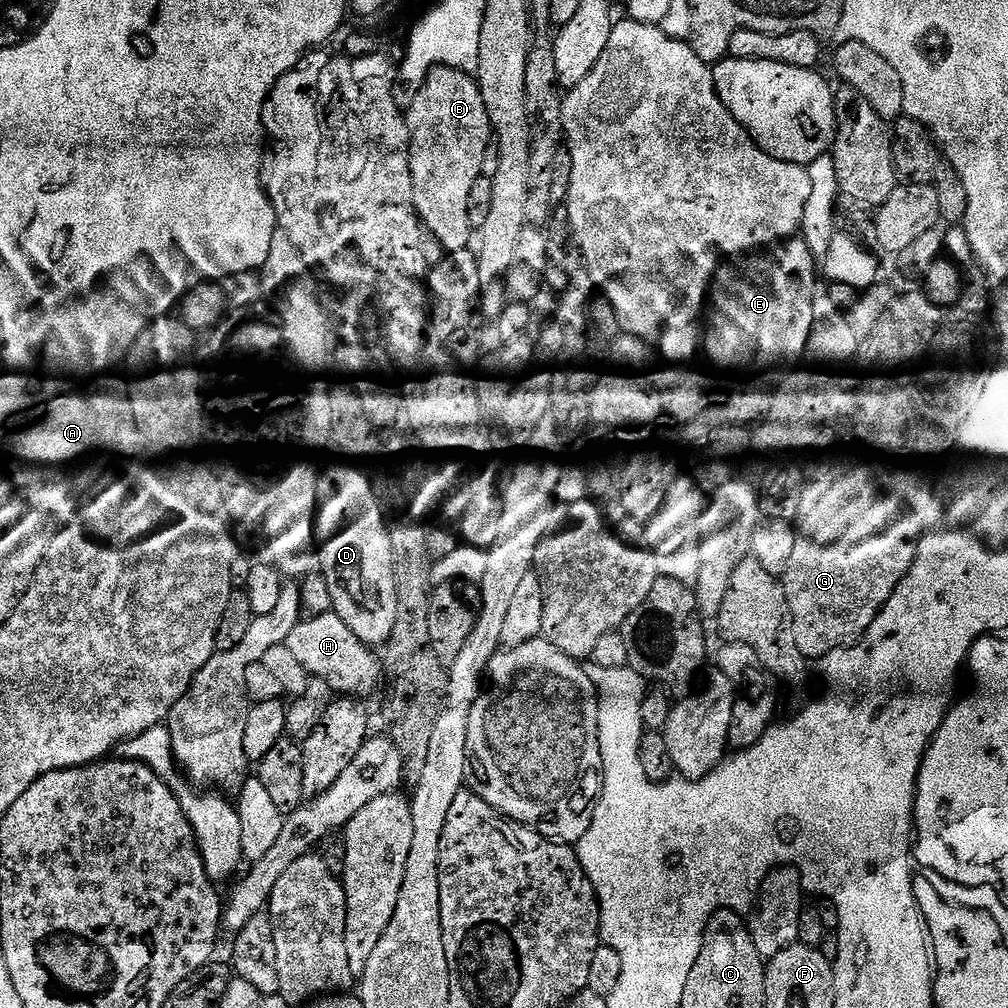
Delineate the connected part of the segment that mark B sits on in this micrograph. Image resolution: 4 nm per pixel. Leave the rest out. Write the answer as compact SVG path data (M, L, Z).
M437 66L429 72L424 85L416 89L406 108L406 119L410 178L421 225L431 239L433 236L444 247L445 253L469 247L474 224L472 228L468 203L476 179L481 179L484 155L494 136L479 83L469 73Z

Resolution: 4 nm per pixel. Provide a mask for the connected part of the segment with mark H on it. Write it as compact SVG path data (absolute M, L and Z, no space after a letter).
M325 610L321 616L312 616L301 619L298 626L294 626L294 630L290 630L287 641L290 654L304 667L305 673L309 676L316 676L322 682L326 682L336 694L364 694L360 692L368 692L376 683L382 680L382 664L369 645L362 643L357 636L353 635L346 624L342 622L342 618L338 618L335 612Z

